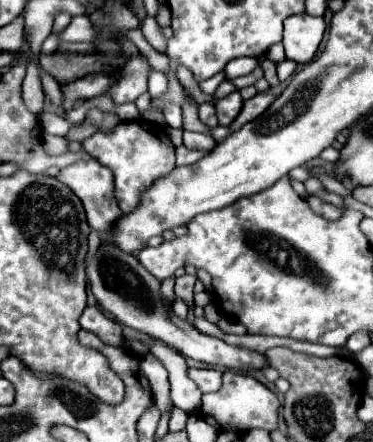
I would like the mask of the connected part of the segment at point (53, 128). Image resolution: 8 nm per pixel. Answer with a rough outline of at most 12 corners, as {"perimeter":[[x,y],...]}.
{"perimeter":[[42,112],[43,132],[64,136],[75,125],[57,114]]}

